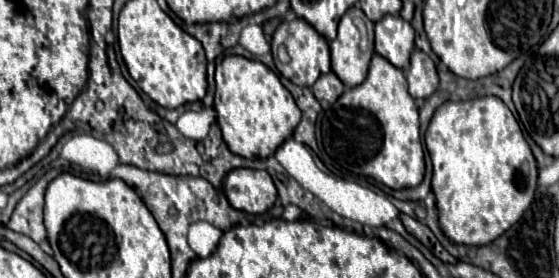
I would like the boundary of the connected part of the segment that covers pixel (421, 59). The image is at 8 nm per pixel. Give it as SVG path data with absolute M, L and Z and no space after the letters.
M414 50L410 58L410 66L406 70L406 80L412 98L428 98L438 88L438 74L432 58L422 50Z

